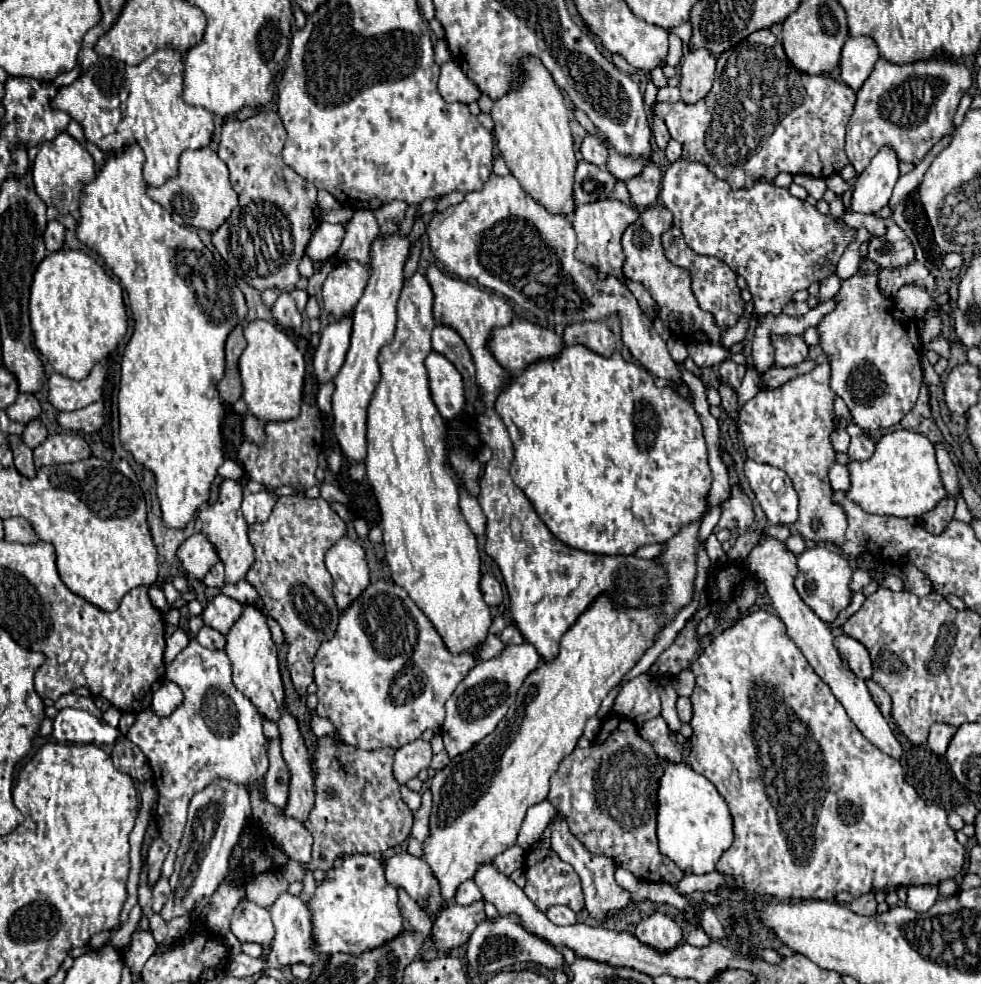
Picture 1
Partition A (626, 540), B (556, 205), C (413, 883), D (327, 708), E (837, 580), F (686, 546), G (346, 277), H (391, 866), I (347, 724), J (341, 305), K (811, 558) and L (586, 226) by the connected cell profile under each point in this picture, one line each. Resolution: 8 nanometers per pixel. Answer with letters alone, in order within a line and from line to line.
A
B
C H
D I
E K
F
G J
L

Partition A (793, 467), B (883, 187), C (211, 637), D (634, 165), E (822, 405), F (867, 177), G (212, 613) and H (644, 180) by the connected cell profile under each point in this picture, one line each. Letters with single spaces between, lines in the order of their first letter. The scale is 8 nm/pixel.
A E
B F
C
D
G
H

